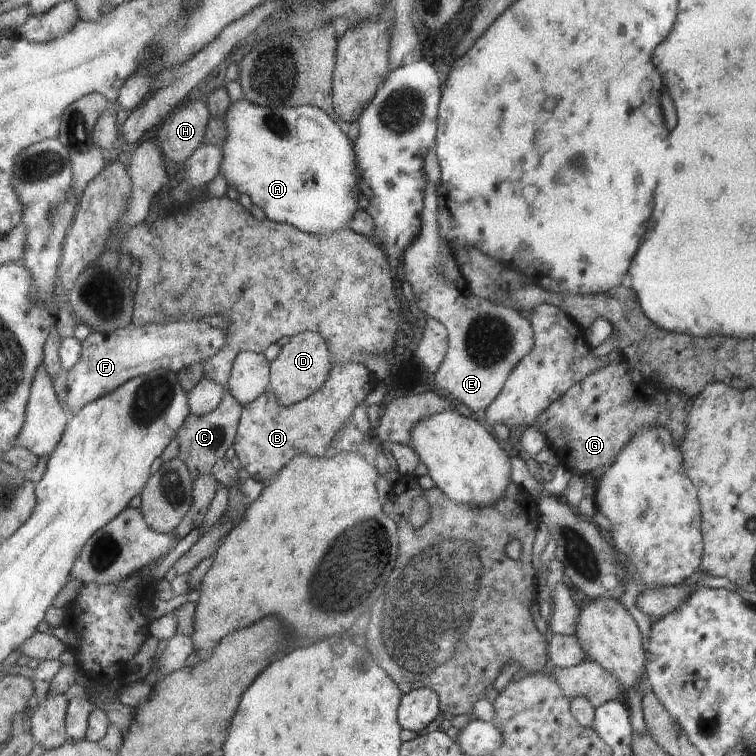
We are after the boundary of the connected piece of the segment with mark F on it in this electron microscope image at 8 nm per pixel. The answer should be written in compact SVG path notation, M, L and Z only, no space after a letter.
M206 322L152 323L139 327L132 325L116 332L93 331L83 340L83 357L74 370L69 370L63 402L68 405L71 416L86 405L110 395L133 378L154 373L155 370L170 369L179 373L189 366L204 363L224 347L225 331Z

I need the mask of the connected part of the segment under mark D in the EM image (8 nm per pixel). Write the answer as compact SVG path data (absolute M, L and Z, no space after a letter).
M300 332L290 338L288 344L281 346L280 352L271 364L271 388L282 406L292 406L303 401L322 388L330 376L332 362L331 349L327 339L319 332Z

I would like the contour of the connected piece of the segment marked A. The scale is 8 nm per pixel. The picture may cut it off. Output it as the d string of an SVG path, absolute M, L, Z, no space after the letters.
M244 99L233 102L224 118L228 136L222 146L220 171L226 182L230 182L240 194L246 194L254 206L260 206L268 219L292 224L310 234L322 230L350 230L350 214L353 221L358 212L358 194L362 196L362 190L358 192L358 180L360 186L365 182L360 156L354 152L350 137L326 113L310 105L272 108L256 106Z

